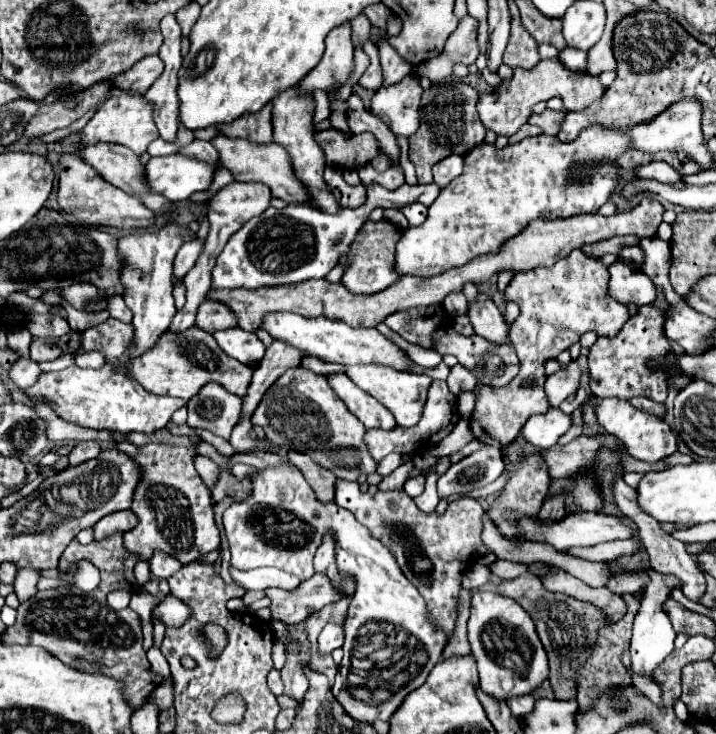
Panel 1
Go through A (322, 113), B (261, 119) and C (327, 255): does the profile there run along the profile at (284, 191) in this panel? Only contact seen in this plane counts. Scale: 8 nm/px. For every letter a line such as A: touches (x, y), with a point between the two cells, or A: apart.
A: apart
B: touches (246, 140)
C: touches (298, 203)

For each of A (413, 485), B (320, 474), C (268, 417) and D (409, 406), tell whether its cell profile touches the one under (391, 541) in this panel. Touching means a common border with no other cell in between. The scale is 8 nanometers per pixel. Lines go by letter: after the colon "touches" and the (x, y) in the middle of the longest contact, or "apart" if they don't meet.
A: touches (407, 493)
B: touches (334, 490)
C: touches (346, 480)
D: apart

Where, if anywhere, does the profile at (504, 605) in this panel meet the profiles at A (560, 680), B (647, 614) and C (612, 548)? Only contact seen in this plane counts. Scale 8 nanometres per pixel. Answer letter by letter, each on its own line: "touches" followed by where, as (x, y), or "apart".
A: touches (534, 628)
B: apart
C: apart

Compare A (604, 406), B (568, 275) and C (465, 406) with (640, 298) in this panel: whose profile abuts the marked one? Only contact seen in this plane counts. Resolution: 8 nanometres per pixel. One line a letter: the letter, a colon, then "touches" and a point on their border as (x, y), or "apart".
A: apart
B: touches (608, 289)
C: apart

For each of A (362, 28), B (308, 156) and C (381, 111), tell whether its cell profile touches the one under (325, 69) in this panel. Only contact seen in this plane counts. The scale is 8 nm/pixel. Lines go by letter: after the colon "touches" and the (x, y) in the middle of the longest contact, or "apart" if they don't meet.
A: touches (351, 34)
B: touches (304, 89)
C: apart

